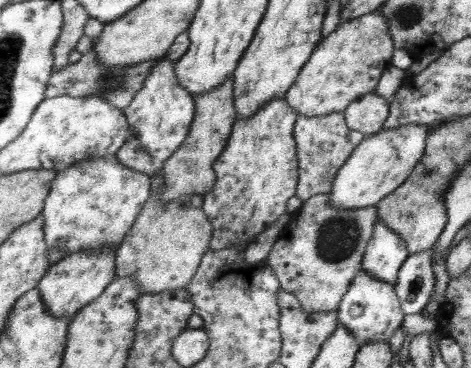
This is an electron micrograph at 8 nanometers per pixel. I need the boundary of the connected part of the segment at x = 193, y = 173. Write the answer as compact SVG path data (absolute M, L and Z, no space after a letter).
M233 73L218 88L211 92L199 93L195 96L196 121L192 122L191 135L184 142L182 148L167 161L163 167L166 177L166 188L163 189L163 203L171 203L184 195L202 195L210 192L216 182L213 168L214 160L224 151L231 129L237 117L234 96L235 79Z

